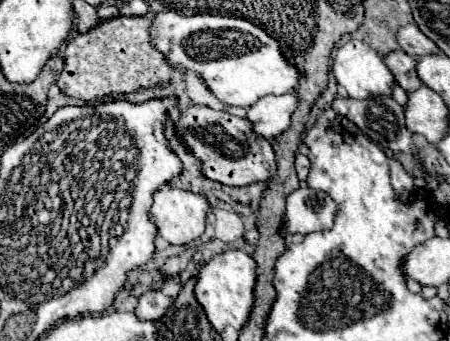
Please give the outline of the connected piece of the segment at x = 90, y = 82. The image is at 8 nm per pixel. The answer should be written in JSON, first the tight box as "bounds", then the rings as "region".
{"bounds":[56,17,170,103],"region":[[[110,17],[100,21],[94,29],[74,35],[66,45],[64,71],[58,77],[56,85],[62,93],[80,99],[84,103],[104,101],[108,97],[122,97],[142,89],[154,89],[158,85],[170,85],[170,67],[150,47],[150,29],[152,21],[142,17]]]}

